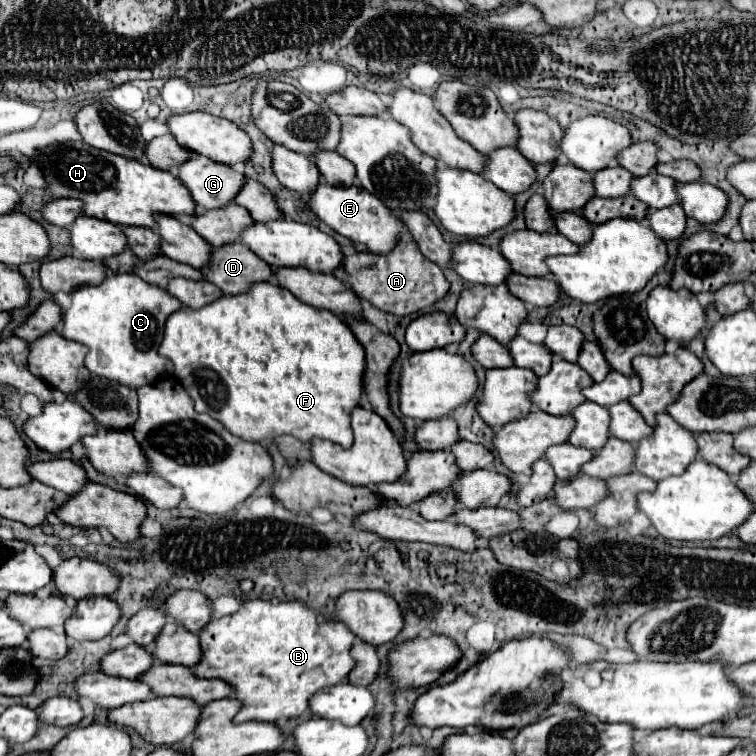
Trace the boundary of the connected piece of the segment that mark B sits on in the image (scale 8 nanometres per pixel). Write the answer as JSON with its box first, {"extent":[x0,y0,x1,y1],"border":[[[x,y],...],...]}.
{"extent":[192,600,354,722],"border":[[[246,600],[238,612],[210,620],[200,632],[202,658],[192,666],[194,676],[198,678],[220,678],[232,686],[234,698],[242,704],[234,722],[278,722],[282,718],[296,718],[306,712],[308,700],[312,694],[326,686],[340,684],[348,678],[348,672],[354,668],[350,648],[354,634],[338,622],[328,622],[316,626],[316,614],[302,602],[270,602],[270,600]]]}

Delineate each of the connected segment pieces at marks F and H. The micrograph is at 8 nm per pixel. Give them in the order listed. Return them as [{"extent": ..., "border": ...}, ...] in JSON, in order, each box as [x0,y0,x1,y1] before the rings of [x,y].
[{"extent":[158,282,366,448],"border":[[[258,282],[246,294],[222,296],[220,300],[216,300],[212,304],[206,304],[204,308],[198,308],[198,310],[182,308],[182,310],[174,312],[166,320],[166,332],[164,332],[164,340],[158,348],[158,352],[160,352],[160,356],[166,356],[174,362],[174,374],[180,380],[180,384],[186,388],[190,398],[194,400],[196,412],[204,412],[204,414],[212,416],[214,420],[222,422],[224,428],[228,428],[232,434],[236,434],[244,440],[262,442],[262,440],[274,440],[278,436],[290,434],[304,444],[308,444],[312,438],[322,438],[322,440],[336,442],[342,448],[350,448],[352,442],[354,442],[352,426],[350,426],[350,412],[352,412],[354,406],[358,406],[358,400],[364,392],[362,372],[366,370],[366,360],[364,360],[362,344],[358,344],[358,340],[350,332],[348,324],[344,324],[336,314],[332,314],[328,310],[318,310],[314,306],[308,306],[308,304],[300,302],[292,292],[288,292],[282,286],[276,286],[276,284],[270,284],[270,282]]]},{"extent":[36,142,196,228],"border":[[[70,142],[62,146],[50,146],[40,150],[40,158],[36,158],[46,180],[48,180],[48,192],[54,198],[80,198],[84,202],[84,214],[102,218],[120,226],[142,226],[142,228],[156,228],[156,216],[168,214],[168,216],[194,216],[196,204],[190,196],[190,190],[178,182],[178,176],[172,172],[156,170],[154,166],[140,164],[138,160],[128,160],[124,156],[116,156],[98,148],[92,148],[84,142]]]}]

